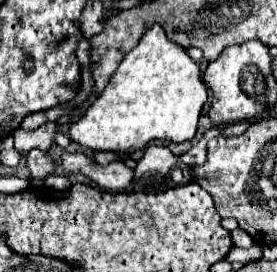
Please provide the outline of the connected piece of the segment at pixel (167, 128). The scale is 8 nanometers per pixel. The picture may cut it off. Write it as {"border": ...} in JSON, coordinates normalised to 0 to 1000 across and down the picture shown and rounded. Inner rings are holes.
{"border":[[[556,92],[513,129],[505,158],[469,195],[455,195],[455,210],[397,283],[383,327],[318,393],[296,438],[253,460],[253,511],[325,555],[505,555],[549,511],[664,526],[700,511],[715,430],[744,364],[751,335],[744,313],[729,305],[715,232],[686,217],[664,173],[643,173],[643,158],[606,143],[578,92]]]}

